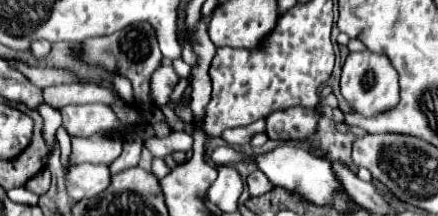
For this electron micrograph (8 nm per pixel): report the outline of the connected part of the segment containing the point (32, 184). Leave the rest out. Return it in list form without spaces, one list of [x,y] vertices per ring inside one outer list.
[[[43,169],[43,171],[37,173],[35,177],[31,177],[31,179],[25,183],[25,187],[31,189],[33,193],[37,193],[37,195],[43,195],[43,193],[49,189],[49,183],[51,183],[51,173],[49,173],[47,169]]]

